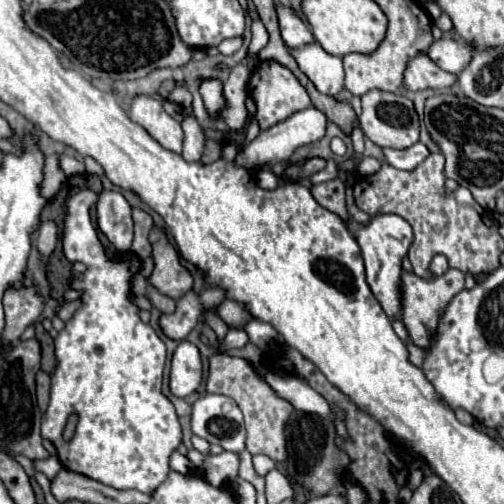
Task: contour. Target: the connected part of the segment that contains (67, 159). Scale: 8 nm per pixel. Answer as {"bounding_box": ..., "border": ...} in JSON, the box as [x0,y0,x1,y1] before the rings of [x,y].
{"bounding_box":[59,156,85,176],"border":[[[61,156],[59,166],[61,166],[61,170],[65,172],[65,176],[73,176],[73,174],[83,174],[83,172],[85,172],[83,160],[77,160],[77,158],[73,158],[73,156]]]}

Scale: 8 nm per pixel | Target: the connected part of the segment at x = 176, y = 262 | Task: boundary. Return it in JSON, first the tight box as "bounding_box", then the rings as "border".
{"bounding_box":[149,226,193,298],"border":[[[153,226],[149,234],[149,242],[153,246],[153,260],[155,260],[155,270],[149,278],[153,286],[165,296],[171,298],[181,298],[185,292],[193,288],[193,276],[191,272],[181,264],[177,250],[169,244],[167,234],[163,228]]]}

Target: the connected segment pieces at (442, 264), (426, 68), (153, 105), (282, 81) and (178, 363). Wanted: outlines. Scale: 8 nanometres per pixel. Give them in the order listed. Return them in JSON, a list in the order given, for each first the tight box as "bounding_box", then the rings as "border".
[{"bounding_box":[429,254,449,280],"border":[[[435,254],[435,256],[431,258],[431,262],[429,262],[429,272],[431,272],[431,278],[429,278],[429,280],[435,280],[435,278],[443,276],[447,270],[449,270],[447,258],[445,258],[443,254]]]},{"bounding_box":[403,54,457,92],"border":[[[419,54],[407,62],[407,70],[403,74],[403,88],[417,92],[425,88],[445,88],[457,82],[455,74],[443,72],[435,66],[425,54]]]},{"bounding_box":[129,96,183,152],"border":[[[137,96],[131,104],[129,118],[137,124],[141,124],[163,148],[171,152],[181,152],[183,148],[183,130],[181,124],[169,116],[157,100],[149,96]]]},{"bounding_box":[247,62,311,130],"border":[[[261,62],[261,66],[257,66],[253,70],[253,74],[251,74],[247,90],[251,92],[251,98],[257,104],[257,120],[259,120],[261,130],[267,130],[295,112],[305,110],[305,108],[311,106],[311,100],[309,100],[307,92],[305,92],[305,88],[291,74],[291,70],[287,70],[279,62]]]},{"bounding_box":[169,340,203,398],"border":[[[181,340],[171,360],[171,376],[169,376],[171,392],[179,398],[185,398],[199,388],[201,378],[203,364],[199,348],[189,340]]]}]

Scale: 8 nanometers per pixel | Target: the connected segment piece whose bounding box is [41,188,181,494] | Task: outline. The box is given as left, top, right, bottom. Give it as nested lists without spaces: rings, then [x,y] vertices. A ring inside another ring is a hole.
[[[89,188],[79,190],[69,196],[65,206],[67,214],[63,218],[63,252],[65,256],[75,256],[83,262],[87,270],[81,276],[73,276],[69,286],[79,290],[81,308],[75,310],[71,320],[55,338],[55,358],[57,366],[51,372],[51,400],[41,422],[41,436],[51,440],[57,448],[59,460],[67,470],[85,474],[101,484],[117,490],[139,490],[151,494],[169,474],[169,456],[181,444],[181,424],[175,414],[173,404],[163,394],[163,368],[167,348],[157,332],[141,322],[139,308],[131,302],[131,280],[141,270],[141,260],[135,252],[123,252],[119,258],[109,258],[97,230],[93,228],[89,208],[97,202],[97,194]],[[69,414],[79,414],[79,424],[73,438],[63,440],[63,428]]]

